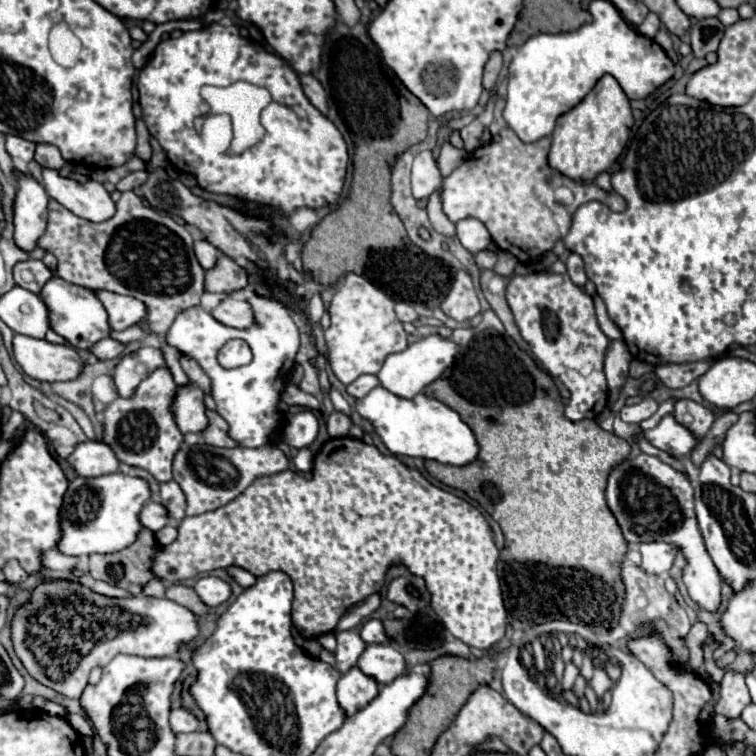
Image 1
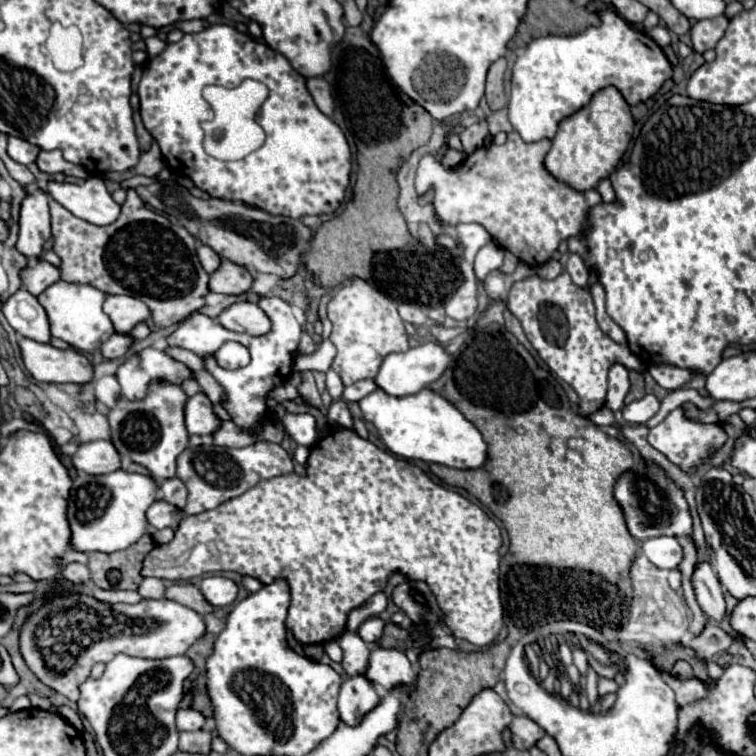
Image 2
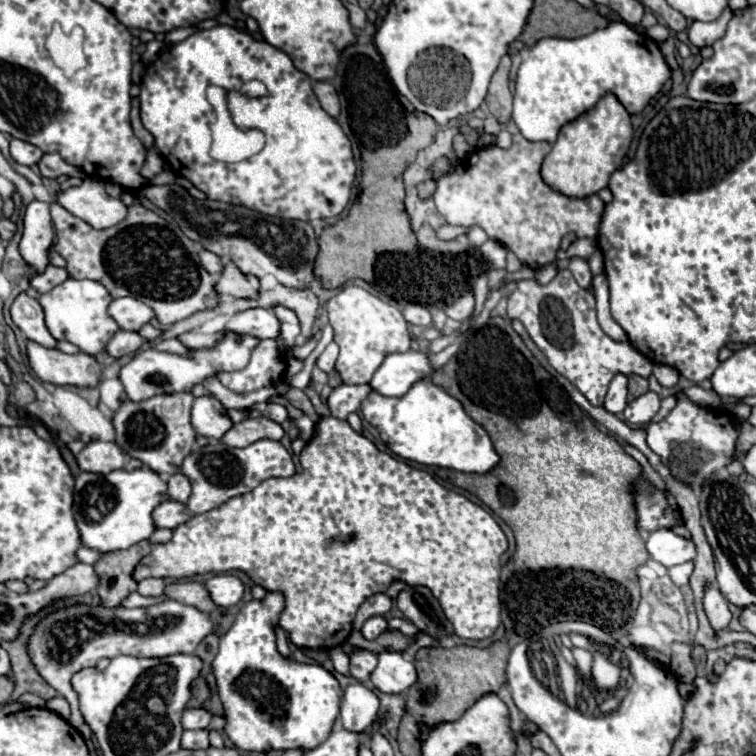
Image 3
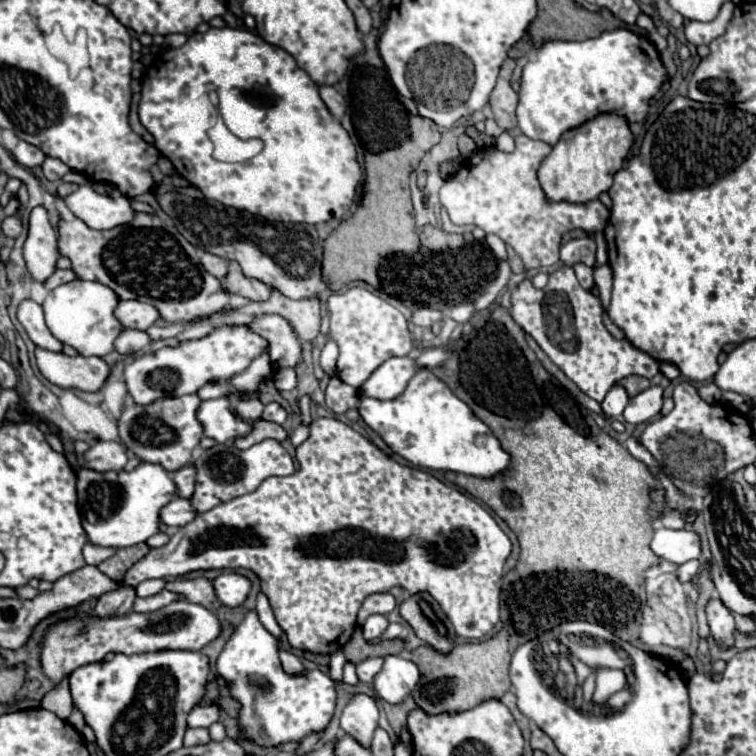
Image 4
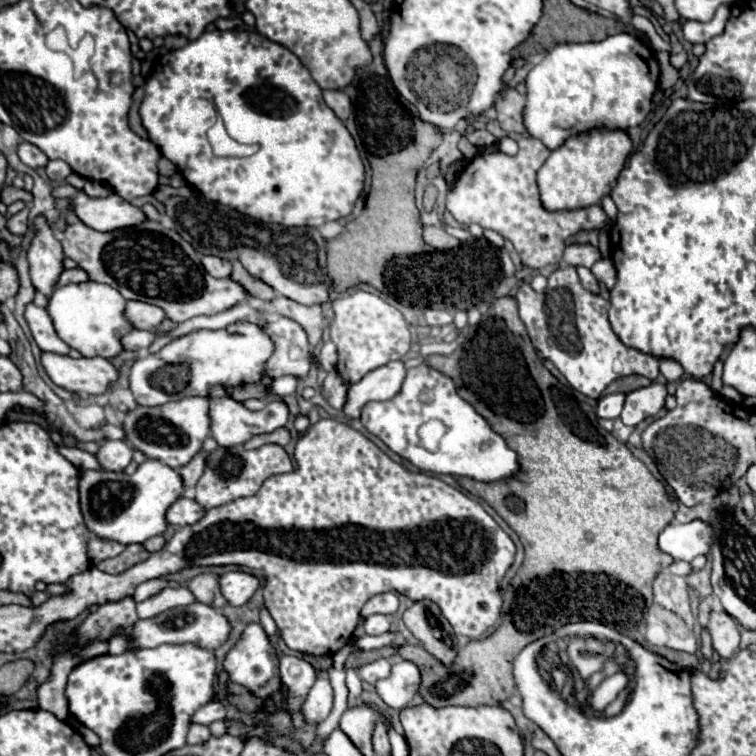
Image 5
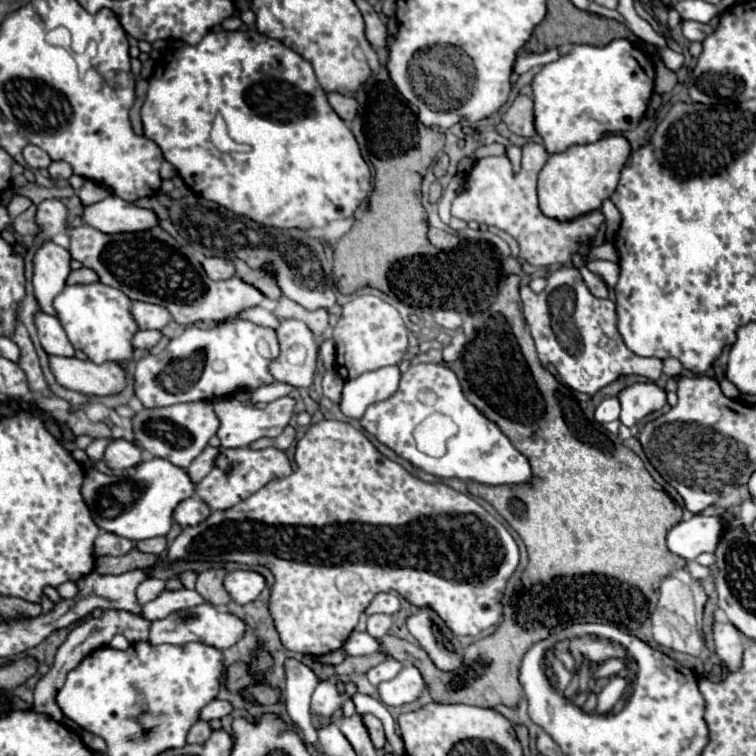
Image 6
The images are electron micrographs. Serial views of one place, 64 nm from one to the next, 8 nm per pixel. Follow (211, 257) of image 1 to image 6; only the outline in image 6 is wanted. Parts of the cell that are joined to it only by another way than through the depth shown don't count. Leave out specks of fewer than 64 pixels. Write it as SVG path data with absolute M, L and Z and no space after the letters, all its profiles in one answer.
M204 258L202 266L212 280L226 280L226 278L232 278L236 274L234 264L230 260L224 260L224 258Z

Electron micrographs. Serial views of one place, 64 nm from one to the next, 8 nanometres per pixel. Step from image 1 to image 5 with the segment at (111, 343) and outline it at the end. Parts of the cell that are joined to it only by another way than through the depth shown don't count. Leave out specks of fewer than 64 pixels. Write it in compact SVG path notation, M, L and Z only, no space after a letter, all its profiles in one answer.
M130 330L124 338L122 338L122 346L124 350L140 350L140 348L148 348L154 342L156 334L154 332L144 332L144 330Z

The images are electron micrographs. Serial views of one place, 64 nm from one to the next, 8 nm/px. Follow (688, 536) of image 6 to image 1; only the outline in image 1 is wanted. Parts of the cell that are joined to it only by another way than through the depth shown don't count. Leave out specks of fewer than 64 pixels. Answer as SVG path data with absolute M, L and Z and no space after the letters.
M648 542L648 544L642 544L640 546L640 556L642 556L642 562L640 562L640 568L646 572L646 574L662 574L662 572L668 572L672 562L674 562L674 556L676 556L676 548L666 544L666 542Z

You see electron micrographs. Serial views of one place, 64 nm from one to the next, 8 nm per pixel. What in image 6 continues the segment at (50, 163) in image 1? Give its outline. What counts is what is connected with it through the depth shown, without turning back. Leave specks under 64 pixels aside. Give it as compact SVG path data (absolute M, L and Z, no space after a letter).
M52 162L48 166L48 172L52 180L68 180L72 176L72 168L66 162Z

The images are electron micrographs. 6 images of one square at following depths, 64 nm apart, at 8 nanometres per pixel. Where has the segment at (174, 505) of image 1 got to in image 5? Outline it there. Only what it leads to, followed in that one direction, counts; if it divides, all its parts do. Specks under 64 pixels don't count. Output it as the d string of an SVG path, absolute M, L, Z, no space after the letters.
M196 454L192 458L192 462L188 462L188 466L182 466L178 470L182 482L184 482L184 488L186 488L186 494L192 494L192 488L196 486L196 482L200 480L202 472L204 472L204 464L206 464L206 456L204 454Z

